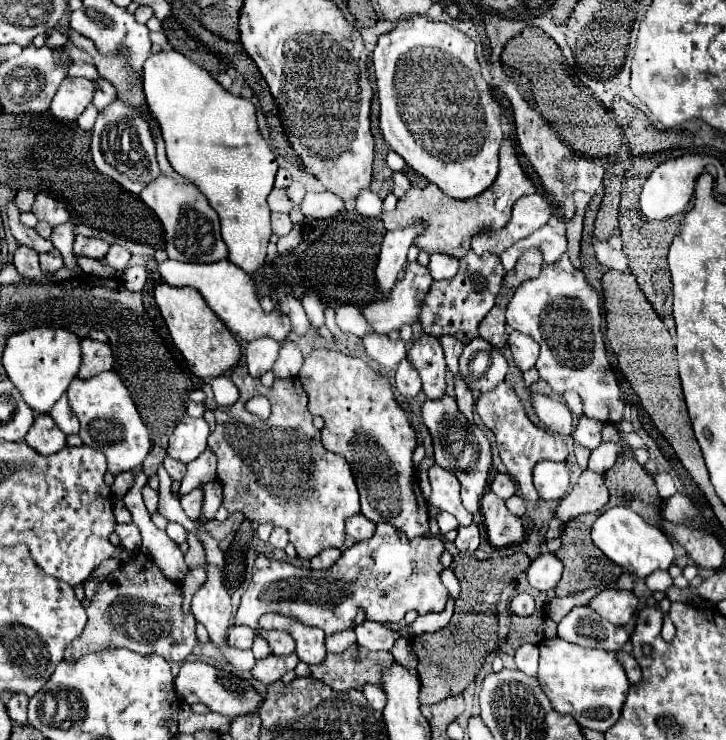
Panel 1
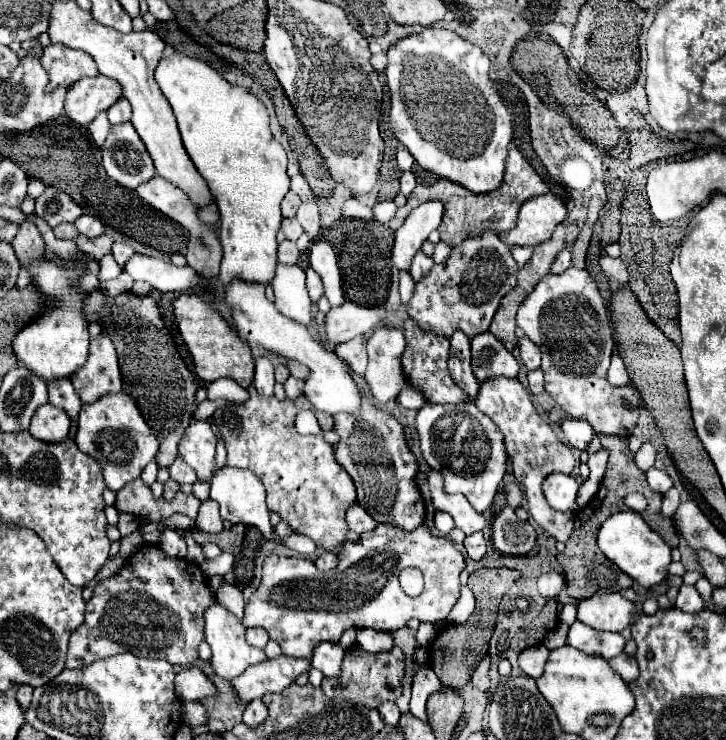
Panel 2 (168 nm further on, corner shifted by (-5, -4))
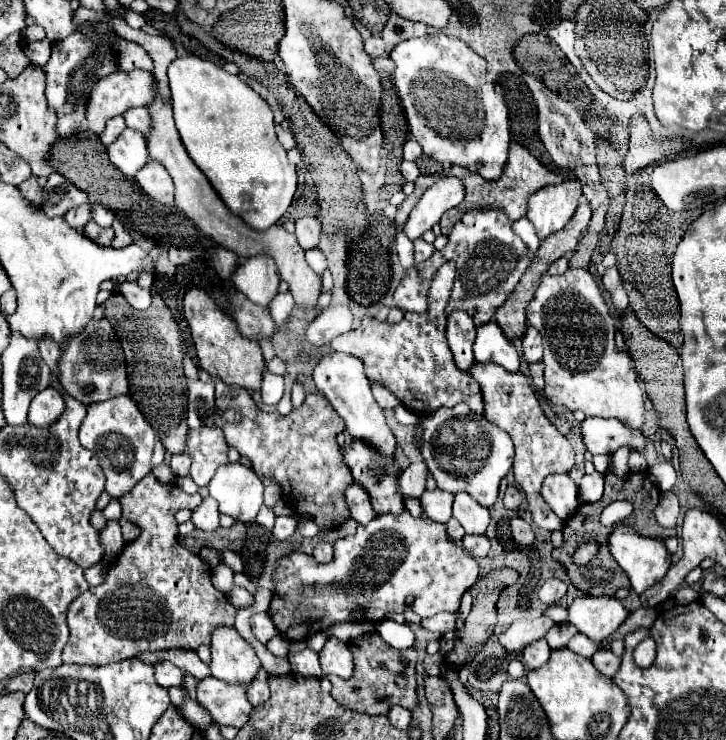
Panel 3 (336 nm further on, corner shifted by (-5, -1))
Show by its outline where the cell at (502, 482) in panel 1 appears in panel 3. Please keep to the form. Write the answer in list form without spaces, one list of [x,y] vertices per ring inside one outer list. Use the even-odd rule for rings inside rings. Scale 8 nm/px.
[[[508,485],[506,493],[504,493],[504,507],[508,509],[518,509],[524,501],[524,493],[516,487],[516,485]]]

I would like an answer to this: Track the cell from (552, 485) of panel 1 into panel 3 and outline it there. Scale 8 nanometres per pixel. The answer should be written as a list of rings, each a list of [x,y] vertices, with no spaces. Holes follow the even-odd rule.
[[[568,473],[548,475],[542,485],[542,497],[564,521],[578,509],[578,487],[568,477]]]

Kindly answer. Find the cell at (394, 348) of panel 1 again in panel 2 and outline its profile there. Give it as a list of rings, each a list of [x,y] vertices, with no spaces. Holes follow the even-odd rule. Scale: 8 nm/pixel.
[[[380,326],[368,340],[368,368],[364,380],[370,388],[370,396],[378,404],[398,400],[404,386],[404,372],[400,372],[400,352],[404,344],[402,330],[388,326]]]

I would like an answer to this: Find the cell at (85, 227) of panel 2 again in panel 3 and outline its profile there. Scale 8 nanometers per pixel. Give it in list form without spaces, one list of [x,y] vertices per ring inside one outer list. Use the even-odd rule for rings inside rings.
[[[94,205],[92,207],[92,221],[96,221],[100,227],[112,227],[114,213],[104,205]]]

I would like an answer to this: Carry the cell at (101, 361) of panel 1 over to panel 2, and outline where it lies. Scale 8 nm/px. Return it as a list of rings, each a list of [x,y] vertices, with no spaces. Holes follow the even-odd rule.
[[[98,334],[90,340],[90,352],[84,368],[72,374],[70,380],[82,404],[92,404],[110,392],[122,390],[118,356],[112,340],[106,334]]]

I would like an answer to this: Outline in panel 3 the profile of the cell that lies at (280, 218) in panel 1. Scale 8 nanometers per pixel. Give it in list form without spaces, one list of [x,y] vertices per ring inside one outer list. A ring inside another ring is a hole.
[[[302,217],[298,219],[296,223],[296,239],[300,243],[302,249],[312,249],[312,247],[318,247],[318,241],[320,241],[320,221],[316,217]]]

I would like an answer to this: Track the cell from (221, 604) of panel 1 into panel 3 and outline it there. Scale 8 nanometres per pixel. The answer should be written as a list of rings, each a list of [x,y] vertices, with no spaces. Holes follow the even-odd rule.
[[[220,625],[212,631],[212,677],[228,683],[248,683],[260,671],[262,663],[254,647],[242,639],[236,627]]]

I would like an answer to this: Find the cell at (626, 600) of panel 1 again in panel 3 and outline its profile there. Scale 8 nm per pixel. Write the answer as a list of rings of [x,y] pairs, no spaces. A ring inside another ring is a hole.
[[[582,595],[568,607],[568,621],[594,641],[602,641],[612,635],[626,619],[628,611],[616,597]]]

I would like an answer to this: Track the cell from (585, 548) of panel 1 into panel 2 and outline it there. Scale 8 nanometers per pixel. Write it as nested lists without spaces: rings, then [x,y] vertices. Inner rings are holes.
[[[600,436],[602,440],[602,448],[608,450],[608,466],[606,466],[606,474],[604,474],[604,482],[600,486],[600,492],[596,494],[596,498],[582,510],[578,510],[576,518],[574,518],[574,530],[572,536],[566,542],[566,548],[556,556],[560,566],[566,570],[566,580],[568,580],[568,594],[576,600],[584,600],[590,598],[594,594],[604,594],[604,592],[620,592],[622,588],[630,588],[632,586],[632,578],[622,574],[598,548],[596,544],[596,534],[598,528],[602,526],[602,522],[608,518],[608,514],[616,514],[626,510],[624,504],[624,496],[630,492],[640,492],[648,498],[648,508],[644,510],[644,520],[650,524],[652,530],[656,530],[664,542],[670,548],[678,546],[678,532],[674,528],[672,520],[660,518],[658,510],[662,504],[662,494],[650,490],[650,486],[646,484],[646,474],[642,470],[636,468],[634,464],[634,454],[628,450],[628,440],[620,440],[618,436]]]

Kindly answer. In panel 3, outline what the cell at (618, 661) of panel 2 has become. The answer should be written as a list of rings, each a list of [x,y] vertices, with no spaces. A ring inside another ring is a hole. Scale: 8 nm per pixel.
[[[610,649],[598,651],[596,657],[592,657],[592,663],[606,677],[614,677],[616,675],[616,669],[620,669],[620,657],[616,657]]]

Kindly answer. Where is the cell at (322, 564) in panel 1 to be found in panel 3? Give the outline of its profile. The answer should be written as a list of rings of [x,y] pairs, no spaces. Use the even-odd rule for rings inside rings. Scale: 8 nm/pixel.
[[[326,541],[318,543],[316,549],[314,549],[314,557],[316,557],[320,563],[328,563],[328,561],[332,561],[332,557],[334,557],[334,553],[332,553],[332,545],[326,543]]]

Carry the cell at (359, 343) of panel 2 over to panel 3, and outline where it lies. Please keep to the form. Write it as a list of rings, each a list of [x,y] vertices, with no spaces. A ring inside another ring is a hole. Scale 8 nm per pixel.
[[[444,263],[430,287],[430,307],[426,313],[406,313],[398,325],[378,323],[374,319],[364,319],[356,329],[342,335],[338,343],[334,341],[332,347],[344,353],[358,357],[364,363],[364,371],[372,381],[386,385],[410,411],[416,415],[430,413],[438,407],[454,407],[458,403],[466,403],[472,411],[482,415],[482,393],[476,385],[474,377],[460,371],[454,365],[452,353],[448,349],[444,329],[444,305],[448,303],[452,283],[454,283],[456,267],[454,263]]]

